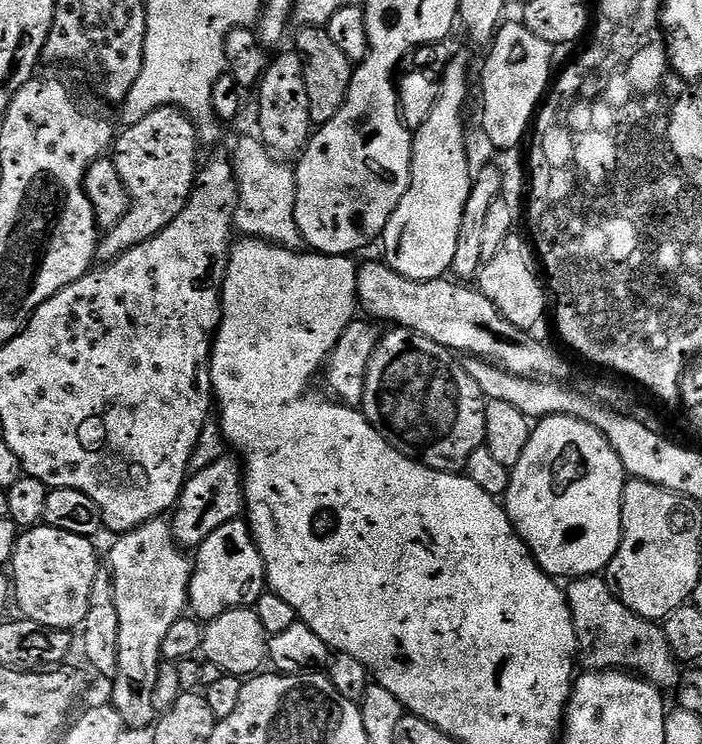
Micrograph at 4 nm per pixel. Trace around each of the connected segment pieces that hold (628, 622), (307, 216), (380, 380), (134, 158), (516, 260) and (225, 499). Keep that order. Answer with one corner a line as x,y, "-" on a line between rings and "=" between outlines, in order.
603,575
577,576
567,585
568,609
576,631
578,660
594,672
619,670
635,674
661,690
675,689
682,668
672,655
663,627
657,621
636,616
610,590
=
345,110
339,112
330,122
319,125
318,131
309,139
308,147
300,153
298,163
295,165
296,174
296,221
300,231
300,239
311,251
320,252
323,256
352,256
363,250
367,244
372,244
384,235
386,222
390,222
390,214
402,202
402,194
410,186
410,174
412,173
412,137
413,133
404,125
404,120
399,111
392,112
351,112
=
393,327
385,331
374,350
370,366
366,370
366,390
362,411
364,416
403,456
410,457
430,470
463,473
468,466
470,454
484,447
486,438
486,397
470,378
463,363
447,348
430,342
430,338
411,332
408,328
=
179,108
154,110
146,114
142,122
127,125
123,131
121,136
119,133
115,137
110,152
124,187
128,208
122,222
99,237
96,260
100,262
115,260
126,250
142,246
142,242
154,238
162,229
170,226
170,222
174,222
174,218
178,218
178,214
182,214
188,205
188,197
192,194
192,185
196,183
198,175
198,129
=
513,234
506,238
506,242
502,242
502,246
498,246
498,254
494,254
494,258
484,261
478,273
478,281
480,280
478,290
490,302
494,302
500,315
505,316
515,328
532,330
535,324
543,322
544,315
548,312
548,304
550,308
550,296
542,283
541,273
540,276
536,273
536,264
538,268
537,253
534,251
533,245
527,239
525,240
519,234
=
220,455
217,460
210,462
210,466
191,473
185,480
176,507
170,513
172,538
181,549
199,548
206,538
210,538
210,534
214,534
214,530
218,530
218,526
237,519
245,511
242,464
239,459
229,456

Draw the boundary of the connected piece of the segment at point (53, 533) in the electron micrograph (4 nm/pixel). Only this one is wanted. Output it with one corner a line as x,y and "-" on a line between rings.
37,526
21,531
16,537
14,554
10,561
10,584
14,589
14,600
20,603
25,617
47,628
76,630
90,610
90,590
94,590
96,568
96,548
91,539
78,534
66,534
66,530
54,530
47,526

